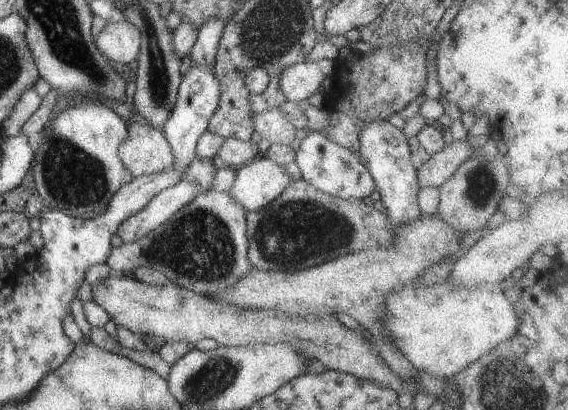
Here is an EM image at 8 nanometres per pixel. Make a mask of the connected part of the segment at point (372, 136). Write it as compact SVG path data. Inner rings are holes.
M374 120L368 122L360 132L360 149L358 155L367 161L367 169L376 183L386 215L395 227L411 223L421 216L418 199L421 195L416 169L411 164L411 149L408 137L403 131L389 121Z

